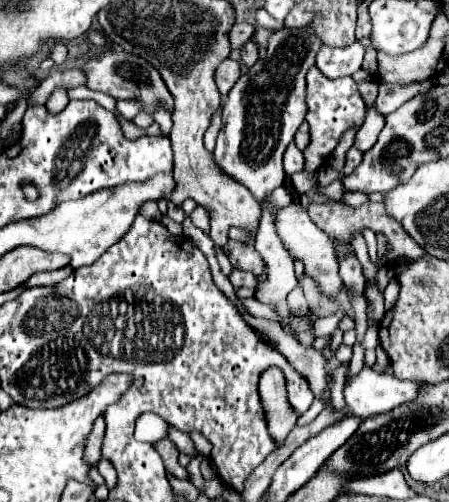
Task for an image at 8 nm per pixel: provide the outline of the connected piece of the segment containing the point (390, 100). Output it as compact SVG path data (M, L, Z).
M433 80L415 82L415 84L409 84L409 86L401 86L401 84L381 84L375 106L385 116L385 114L391 114L391 110L395 110L401 104L405 104L407 100L411 100L413 96L425 94L431 88L433 88Z

